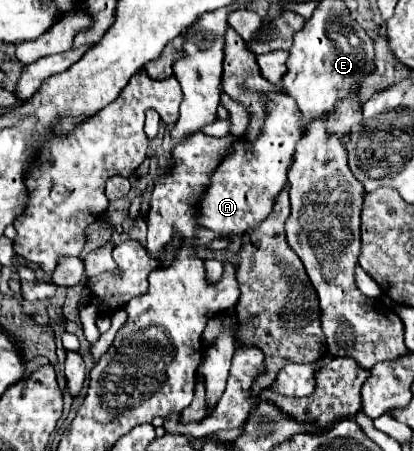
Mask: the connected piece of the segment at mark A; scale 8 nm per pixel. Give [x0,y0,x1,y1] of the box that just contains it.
[199,93,303,235]

